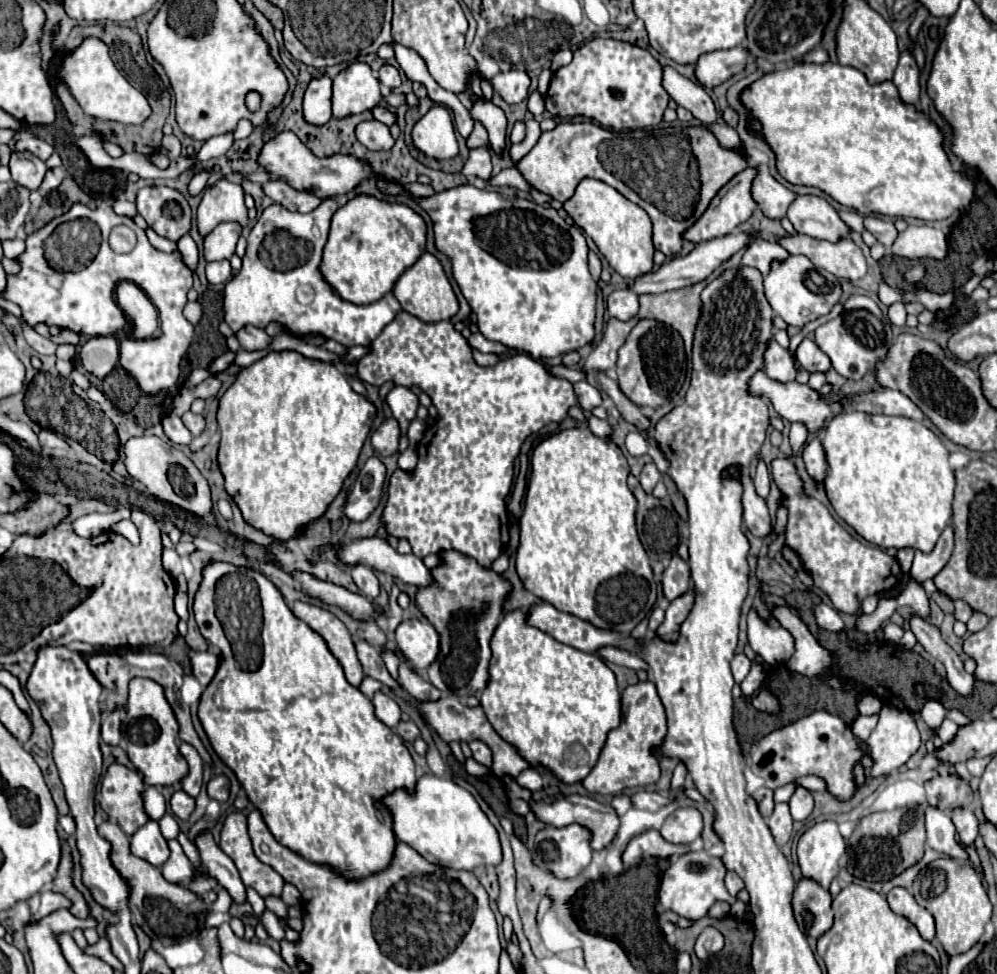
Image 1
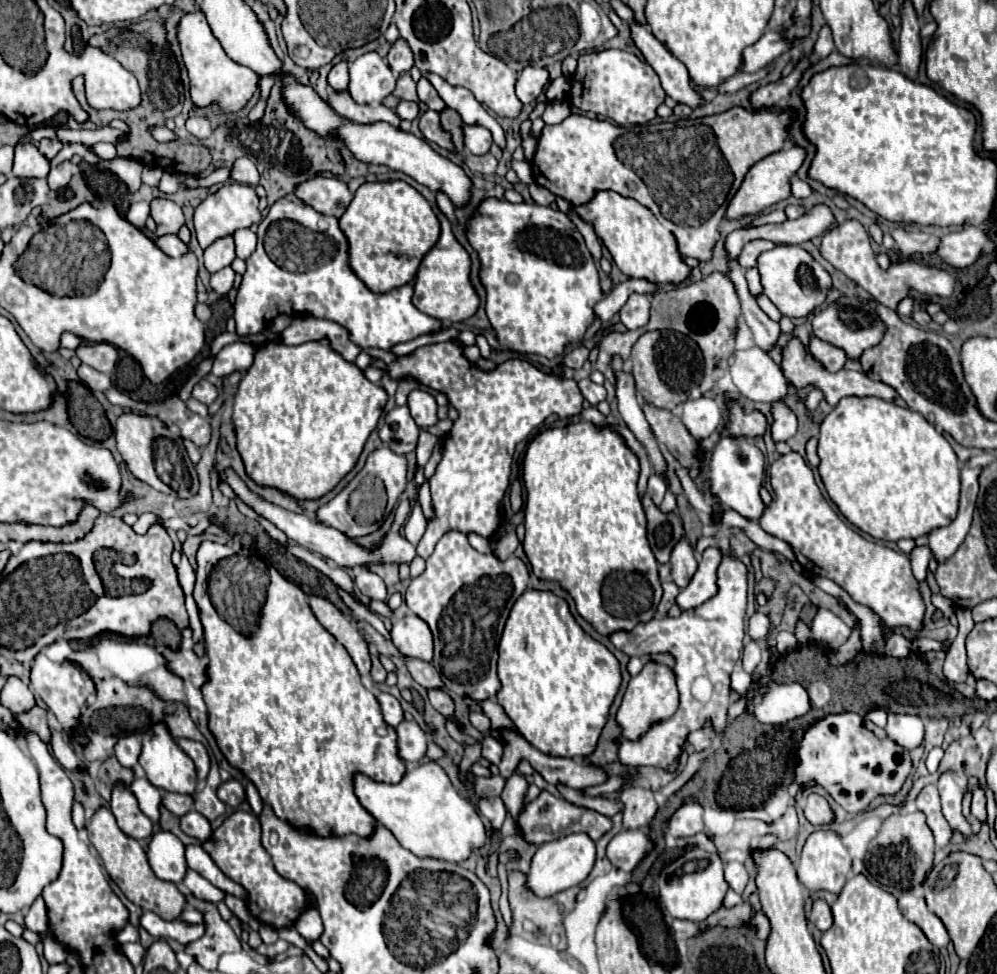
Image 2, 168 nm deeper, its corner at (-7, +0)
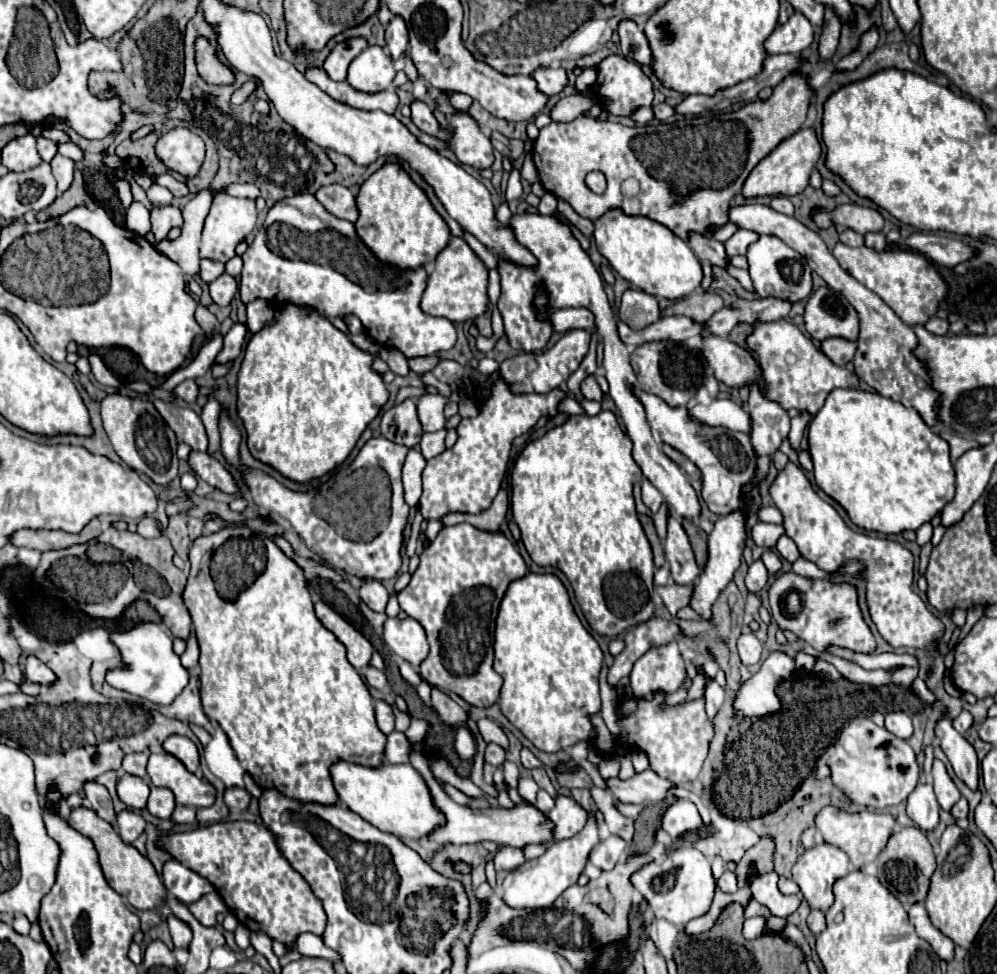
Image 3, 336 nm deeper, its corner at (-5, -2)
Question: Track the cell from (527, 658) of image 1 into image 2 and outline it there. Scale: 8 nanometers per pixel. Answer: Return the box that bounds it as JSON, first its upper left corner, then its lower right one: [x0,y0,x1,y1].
[496,589,622,757]

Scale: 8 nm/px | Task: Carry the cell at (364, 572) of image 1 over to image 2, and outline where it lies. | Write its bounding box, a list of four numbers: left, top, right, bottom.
[354,569,386,601]

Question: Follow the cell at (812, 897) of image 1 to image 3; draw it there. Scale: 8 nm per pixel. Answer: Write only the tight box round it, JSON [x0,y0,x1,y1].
[808,909,826,935]

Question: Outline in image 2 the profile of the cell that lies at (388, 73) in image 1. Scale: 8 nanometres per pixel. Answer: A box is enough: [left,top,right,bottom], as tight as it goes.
[388,37,414,77]

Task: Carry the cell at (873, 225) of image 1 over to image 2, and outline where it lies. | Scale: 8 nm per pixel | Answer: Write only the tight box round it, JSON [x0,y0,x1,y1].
[892,227,940,257]

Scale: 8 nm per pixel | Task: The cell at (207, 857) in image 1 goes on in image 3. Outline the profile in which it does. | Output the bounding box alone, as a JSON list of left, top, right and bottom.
[172,805,196,825]

